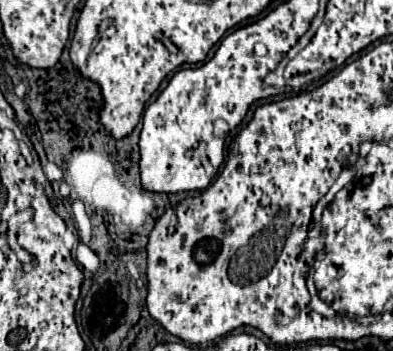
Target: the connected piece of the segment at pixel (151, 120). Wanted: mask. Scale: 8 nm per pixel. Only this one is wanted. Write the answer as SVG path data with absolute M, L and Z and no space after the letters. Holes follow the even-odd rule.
M239 28L231 34L227 34L217 52L213 54L211 60L207 60L203 66L199 68L185 68L173 74L173 78L169 80L167 88L157 96L157 100L147 106L145 114L143 114L143 128L141 128L141 136L139 136L139 150L141 150L141 160L139 160L139 170L141 170L141 186L143 190L149 192L187 192L187 190L205 190L209 186L209 182L213 180L215 172L219 170L219 166L223 164L223 138L215 138L213 136L213 122L217 118L223 118L229 126L239 126L241 120L245 118L249 106L261 98L269 98L273 96L275 88L263 88L257 86L261 84L257 80L257 54L253 52L241 52L239 46L243 46L243 32L247 28ZM199 142L207 144L207 164L213 168L209 170L209 174L205 174L205 164L191 156L189 150L193 150Z

